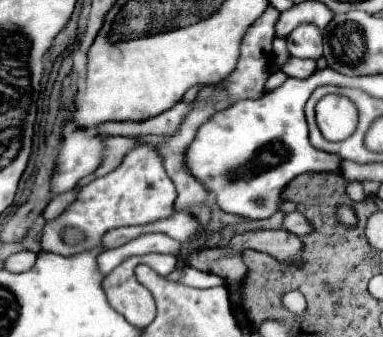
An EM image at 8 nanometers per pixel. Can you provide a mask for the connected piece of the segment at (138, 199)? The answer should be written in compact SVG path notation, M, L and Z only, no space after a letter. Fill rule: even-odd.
M137 136L137 146L123 156L123 162L115 170L83 186L77 194L77 200L73 200L73 204L69 204L69 208L65 208L65 212L57 220L45 222L45 228L41 234L41 252L73 256L85 250L99 248L103 234L113 228L143 226L149 222L157 222L161 218L169 218L173 214L175 198L177 198L175 186L171 184L163 168L161 156L157 154L157 139ZM65 226L75 226L83 230L87 240L75 246L65 244L61 240L61 230Z

